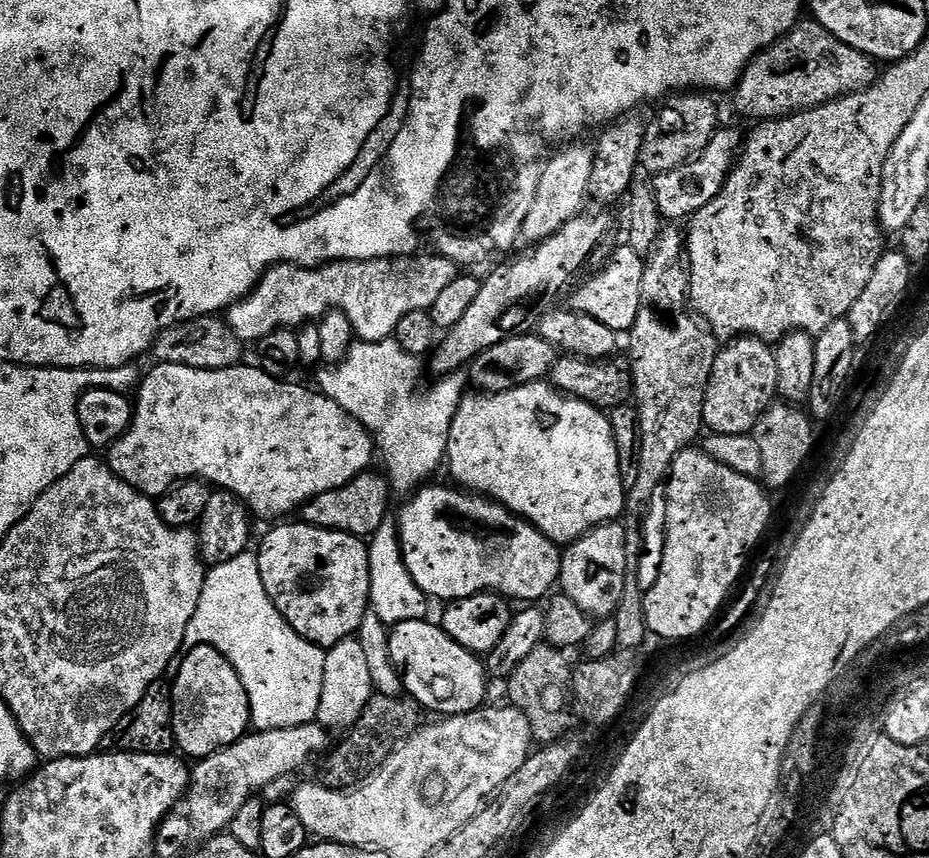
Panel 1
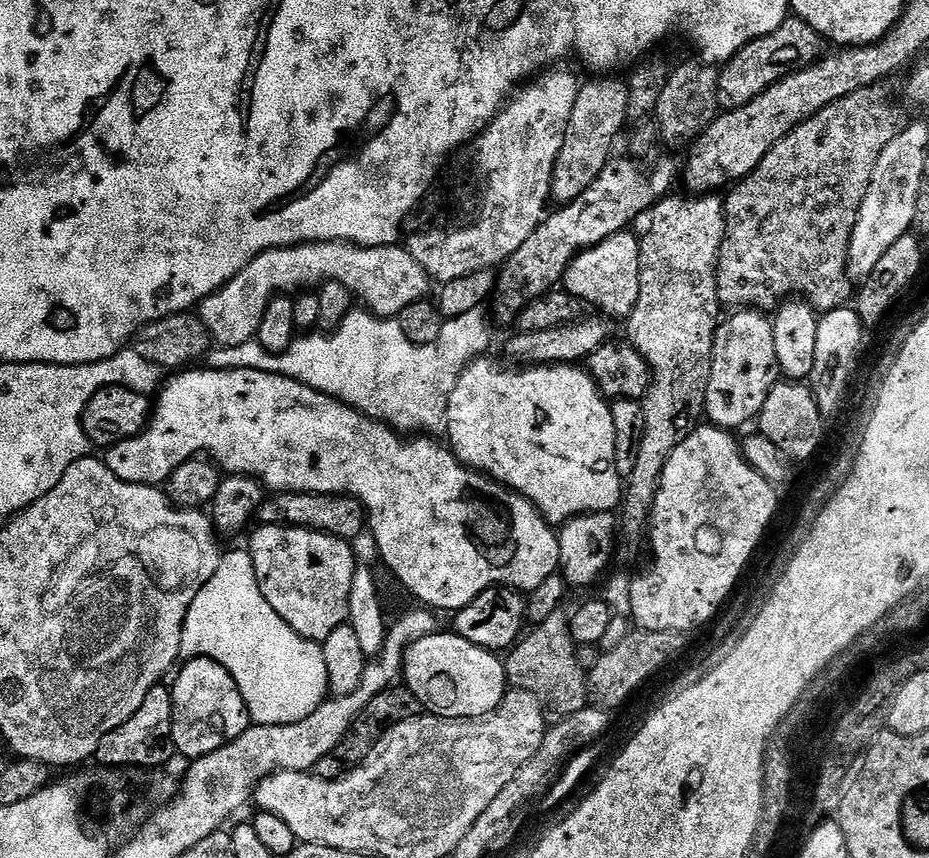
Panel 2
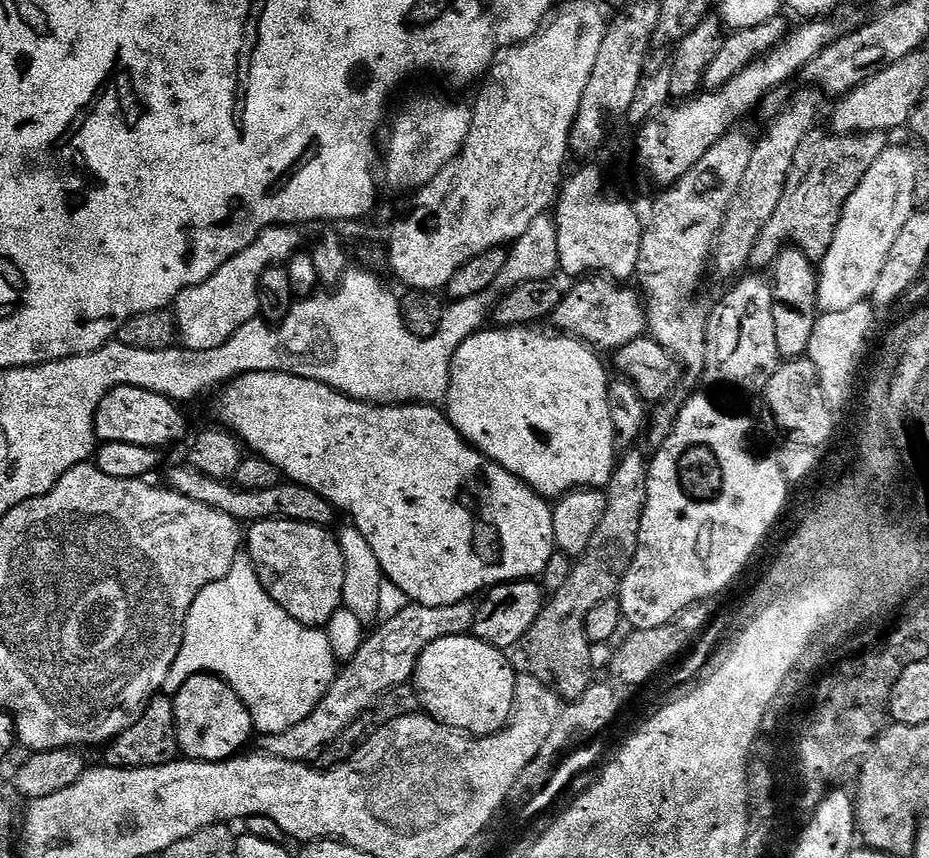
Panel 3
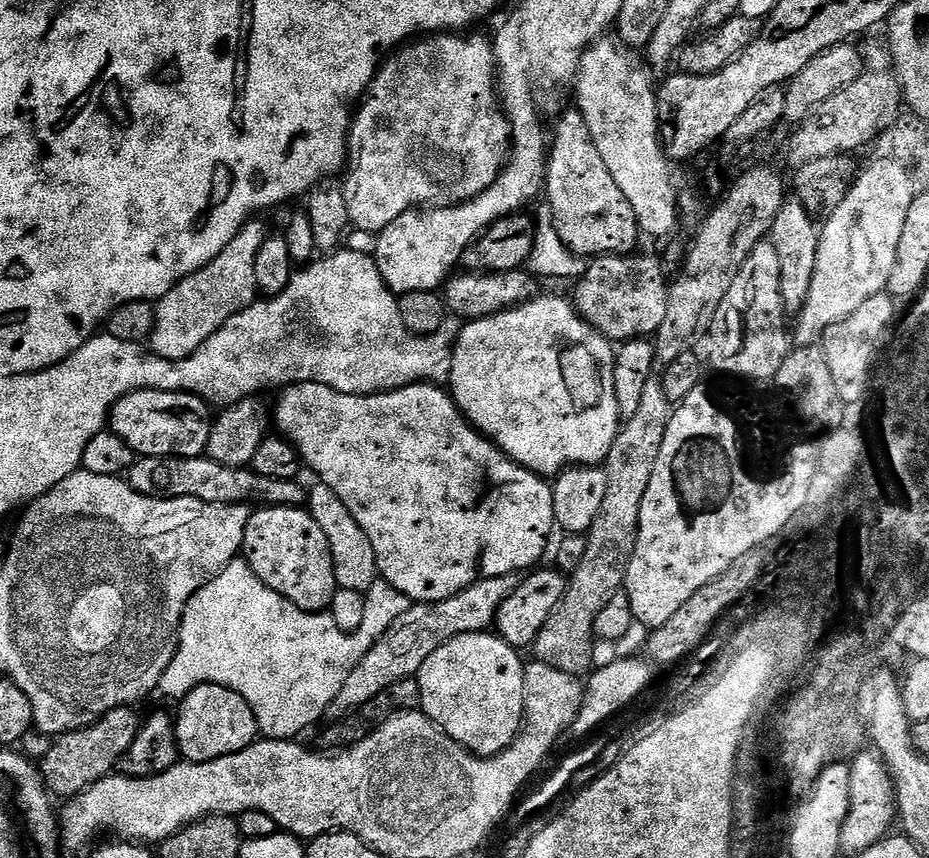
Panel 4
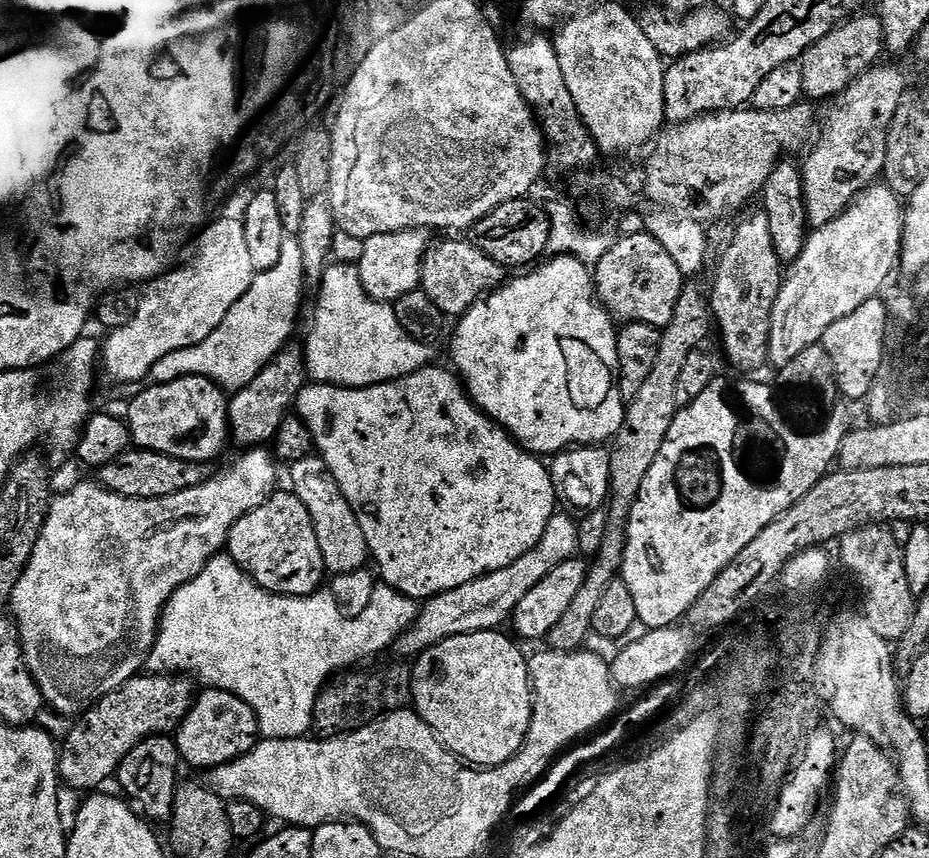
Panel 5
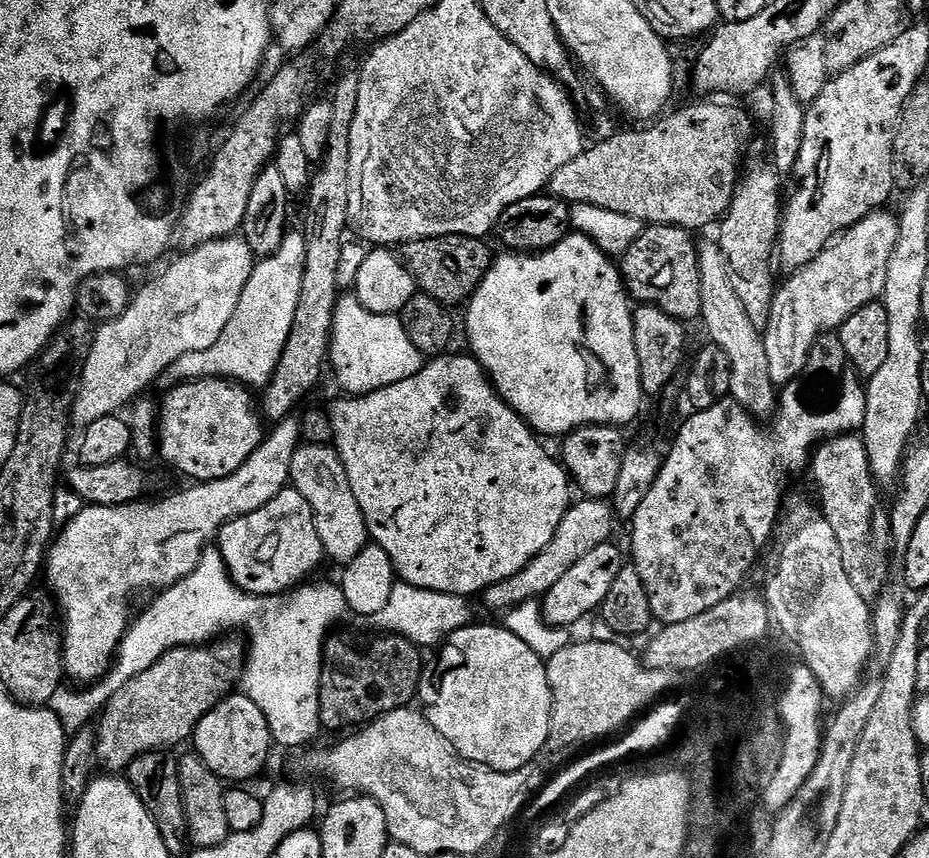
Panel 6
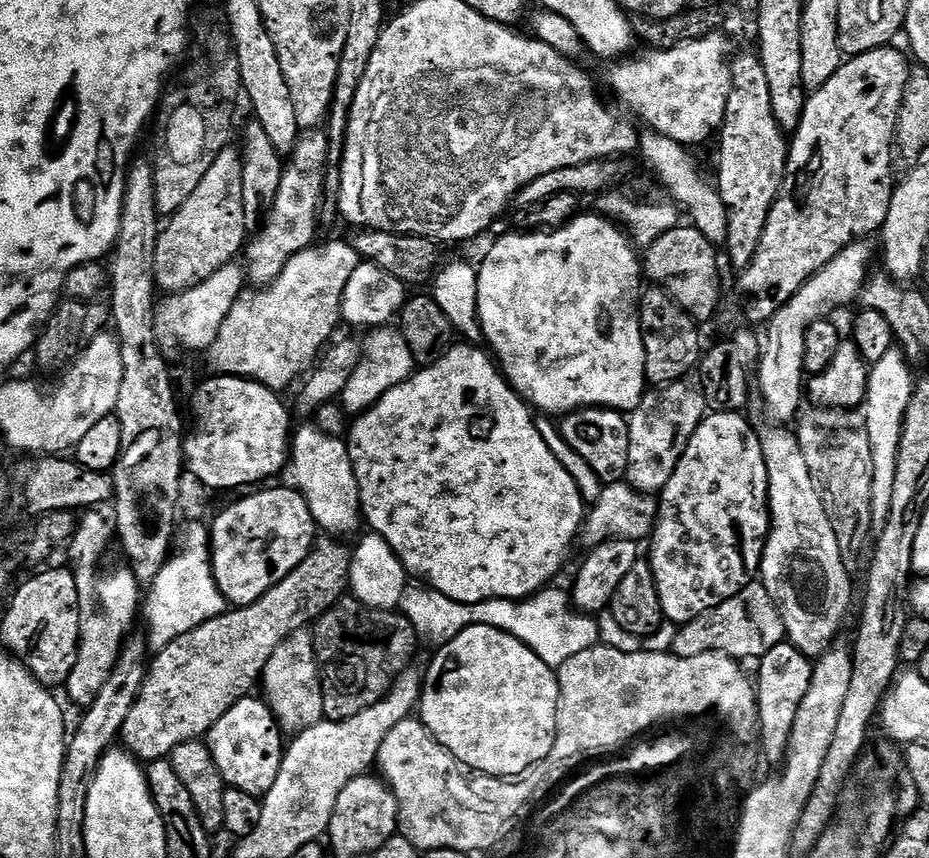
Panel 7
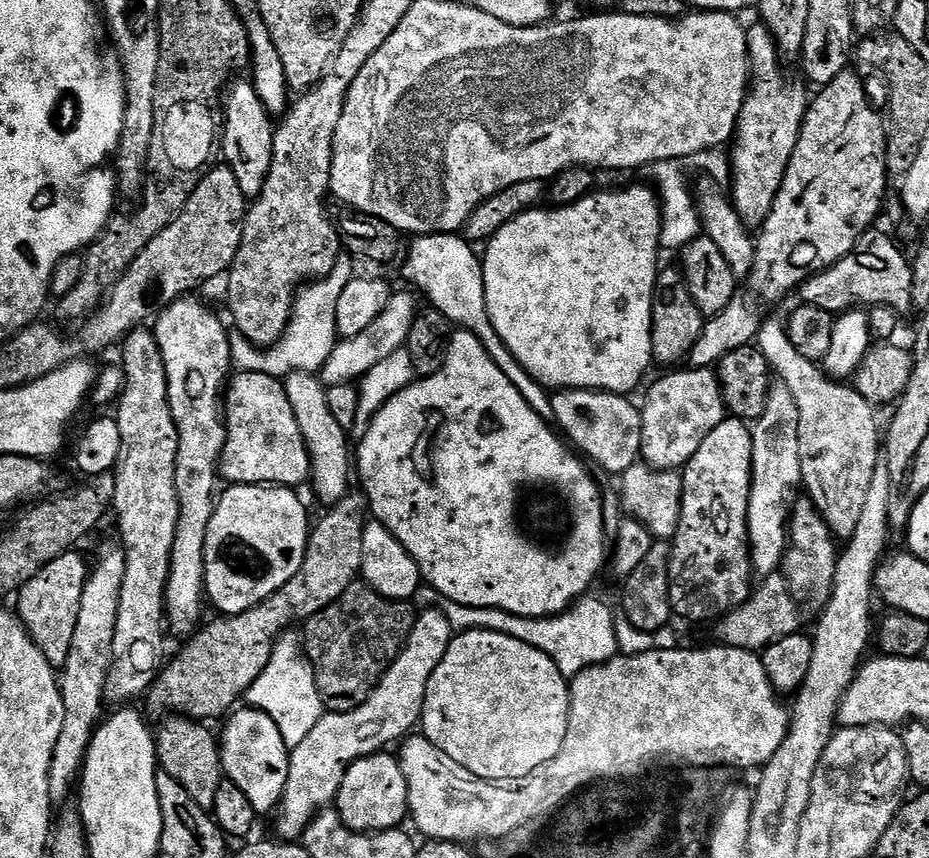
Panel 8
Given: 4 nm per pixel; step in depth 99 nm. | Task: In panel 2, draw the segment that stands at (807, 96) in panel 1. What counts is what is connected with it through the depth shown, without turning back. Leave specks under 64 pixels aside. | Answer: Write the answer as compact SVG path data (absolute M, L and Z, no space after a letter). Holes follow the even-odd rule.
M789 18L774 30L774 34L766 34L754 42L750 42L738 54L734 54L719 69L720 77L716 93L720 108L741 108L746 106L758 94L762 94L771 84L777 84L789 72L798 72L801 68L809 68L822 55L822 38L805 20Z

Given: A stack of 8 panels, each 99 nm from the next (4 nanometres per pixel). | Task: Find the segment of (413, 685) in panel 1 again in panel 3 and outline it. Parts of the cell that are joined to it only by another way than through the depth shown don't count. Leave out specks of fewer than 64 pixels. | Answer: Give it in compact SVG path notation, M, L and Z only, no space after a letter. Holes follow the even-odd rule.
M471 634L447 636L426 646L418 658L414 687L421 709L432 719L479 738L502 731L512 716L517 675L501 649Z

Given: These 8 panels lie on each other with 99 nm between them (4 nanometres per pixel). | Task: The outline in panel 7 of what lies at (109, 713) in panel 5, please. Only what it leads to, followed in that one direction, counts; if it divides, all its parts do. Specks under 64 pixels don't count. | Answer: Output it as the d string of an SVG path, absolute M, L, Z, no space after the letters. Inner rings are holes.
M336 538L317 539L308 551L308 557L291 574L282 578L282 582L266 590L266 594L262 594L258 602L226 610L221 616L202 622L202 626L174 638L165 648L159 649L153 655L156 657L151 657L144 685L141 686L132 709L126 714L126 720L120 730L119 739L122 744L124 740L123 747L137 760L147 762L169 757L173 749L182 742L207 737L214 722L218 722L218 718L222 718L222 714L226 714L226 710L230 710L234 702L244 700L257 691L266 662L280 643L295 632L307 629L319 620L321 614L330 611L336 603L345 599L349 591L351 561L349 545L344 545L344 542Z

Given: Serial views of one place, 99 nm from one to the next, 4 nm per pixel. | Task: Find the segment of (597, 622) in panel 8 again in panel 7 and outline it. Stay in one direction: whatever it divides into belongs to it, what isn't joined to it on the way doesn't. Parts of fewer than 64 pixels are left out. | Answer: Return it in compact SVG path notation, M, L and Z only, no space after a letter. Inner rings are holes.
M409 586L400 599L399 611L403 612L414 627L417 637L426 639L432 646L449 644L463 628L475 624L490 626L518 638L546 666L559 670L574 654L590 650L601 643L600 628L591 615L576 611L569 593L557 586L541 588L526 600L487 600L477 604L463 604L446 598L446 594L436 592L427 586Z

